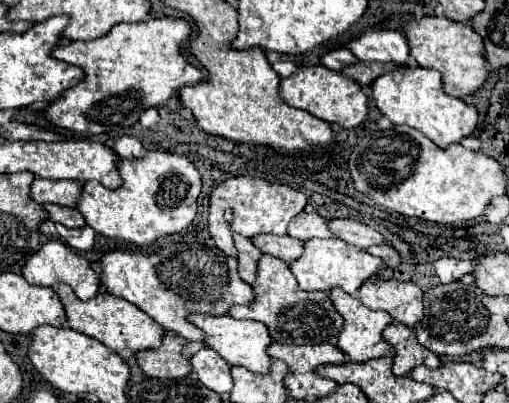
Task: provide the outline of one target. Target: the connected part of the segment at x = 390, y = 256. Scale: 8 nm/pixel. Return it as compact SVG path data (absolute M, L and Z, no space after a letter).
M382 244L382 246L374 246L374 248L368 248L368 252L372 252L374 256L380 256L388 266L392 266L392 268L396 268L396 266L400 266L400 262L402 262L402 258L400 258L400 252L394 248L394 246L390 246L390 244Z

